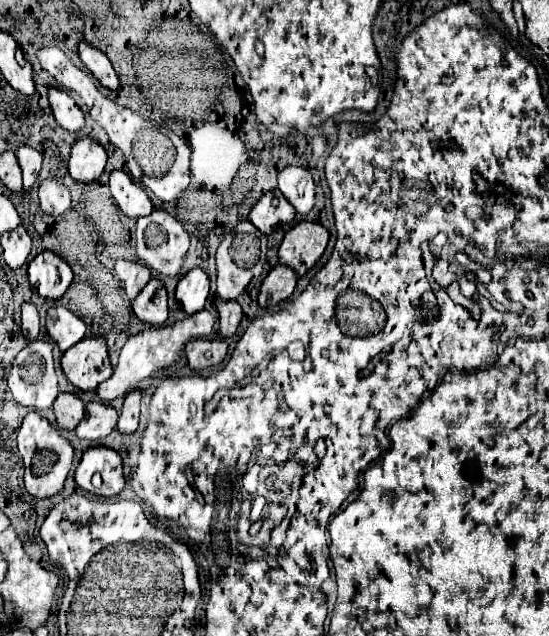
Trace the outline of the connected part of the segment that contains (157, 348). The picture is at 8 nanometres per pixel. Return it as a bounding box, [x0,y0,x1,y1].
[95,310,215,402]

